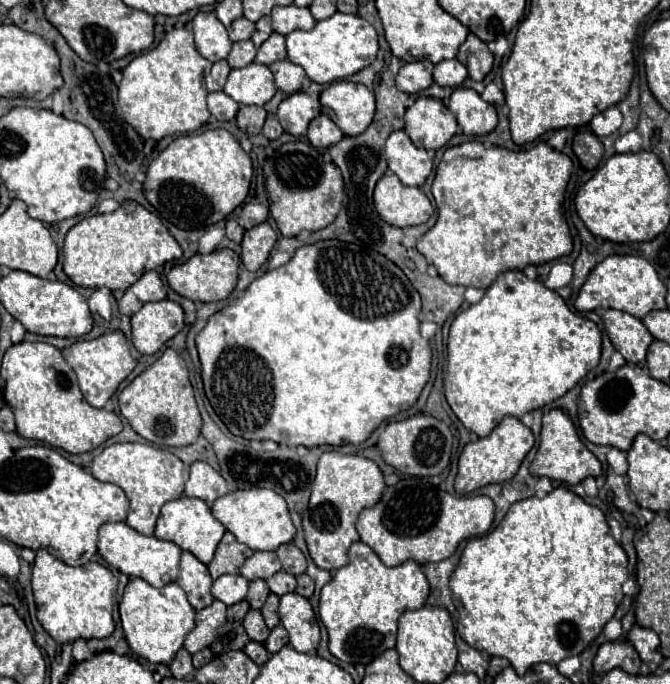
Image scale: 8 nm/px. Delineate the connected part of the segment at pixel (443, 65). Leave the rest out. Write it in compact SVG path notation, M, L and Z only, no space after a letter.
M457 59L441 61L435 65L433 79L441 87L459 87L467 79L467 69Z

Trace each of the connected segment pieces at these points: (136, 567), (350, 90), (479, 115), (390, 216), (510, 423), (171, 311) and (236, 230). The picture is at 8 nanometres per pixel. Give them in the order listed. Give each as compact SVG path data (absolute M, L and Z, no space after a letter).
M103 523L99 529L99 543L97 543L99 555L119 573L127 577L139 577L145 579L153 587L165 587L167 583L173 583L179 575L179 559L181 549L171 543L157 537L145 537L139 531L131 529L127 523Z
M335 81L321 93L321 113L333 117L345 135L357 137L373 121L375 95L361 83Z
M455 89L451 93L449 109L465 135L489 135L497 127L497 109L491 103L485 103L473 89Z
M391 171L377 181L373 201L379 217L393 227L421 225L433 215L427 195L419 187L403 185Z
M505 417L491 431L489 437L471 441L463 447L463 451L459 455L459 473L457 473L457 479L455 479L455 491L459 495L465 495L465 493L471 493L471 491L485 487L489 483L509 481L517 473L521 461L525 459L525 455L531 451L533 445L535 445L535 437L533 437L531 429L525 427L515 417Z
M175 301L145 303L133 317L133 345L143 355L157 353L183 327L183 309Z
M233 217L227 221L225 231L227 231L227 237L229 237L231 241L235 241L235 243L241 243L241 237L243 237L243 233L245 233L245 229L243 229Z

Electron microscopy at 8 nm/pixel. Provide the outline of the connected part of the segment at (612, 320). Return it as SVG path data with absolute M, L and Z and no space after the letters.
M607 309L603 315L603 327L613 343L613 347L629 361L643 363L647 347L653 341L653 335L647 327L633 315L617 309Z

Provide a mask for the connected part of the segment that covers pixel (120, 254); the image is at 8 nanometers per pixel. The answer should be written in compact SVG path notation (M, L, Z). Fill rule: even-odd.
M135 201L121 203L121 207L109 215L91 215L73 225L67 231L63 251L63 269L75 285L91 289L107 287L111 291L125 291L139 281L145 271L157 269L183 255L179 243L171 237L159 217Z

